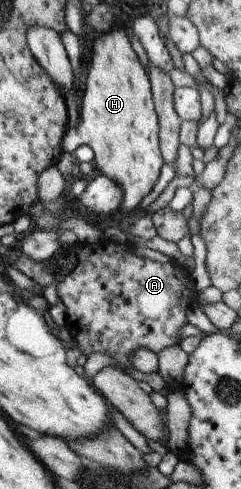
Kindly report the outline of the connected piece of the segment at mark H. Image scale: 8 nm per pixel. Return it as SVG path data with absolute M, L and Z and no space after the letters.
M113 29L103 33L95 41L92 61L86 75L86 89L79 109L80 119L74 129L67 128L62 141L66 148L81 144L92 147L96 170L112 178L123 189L123 202L119 210L128 212L138 209L142 199L152 191L165 161L159 146L159 117L155 110L151 81L130 44L130 36L126 33L124 29Z

